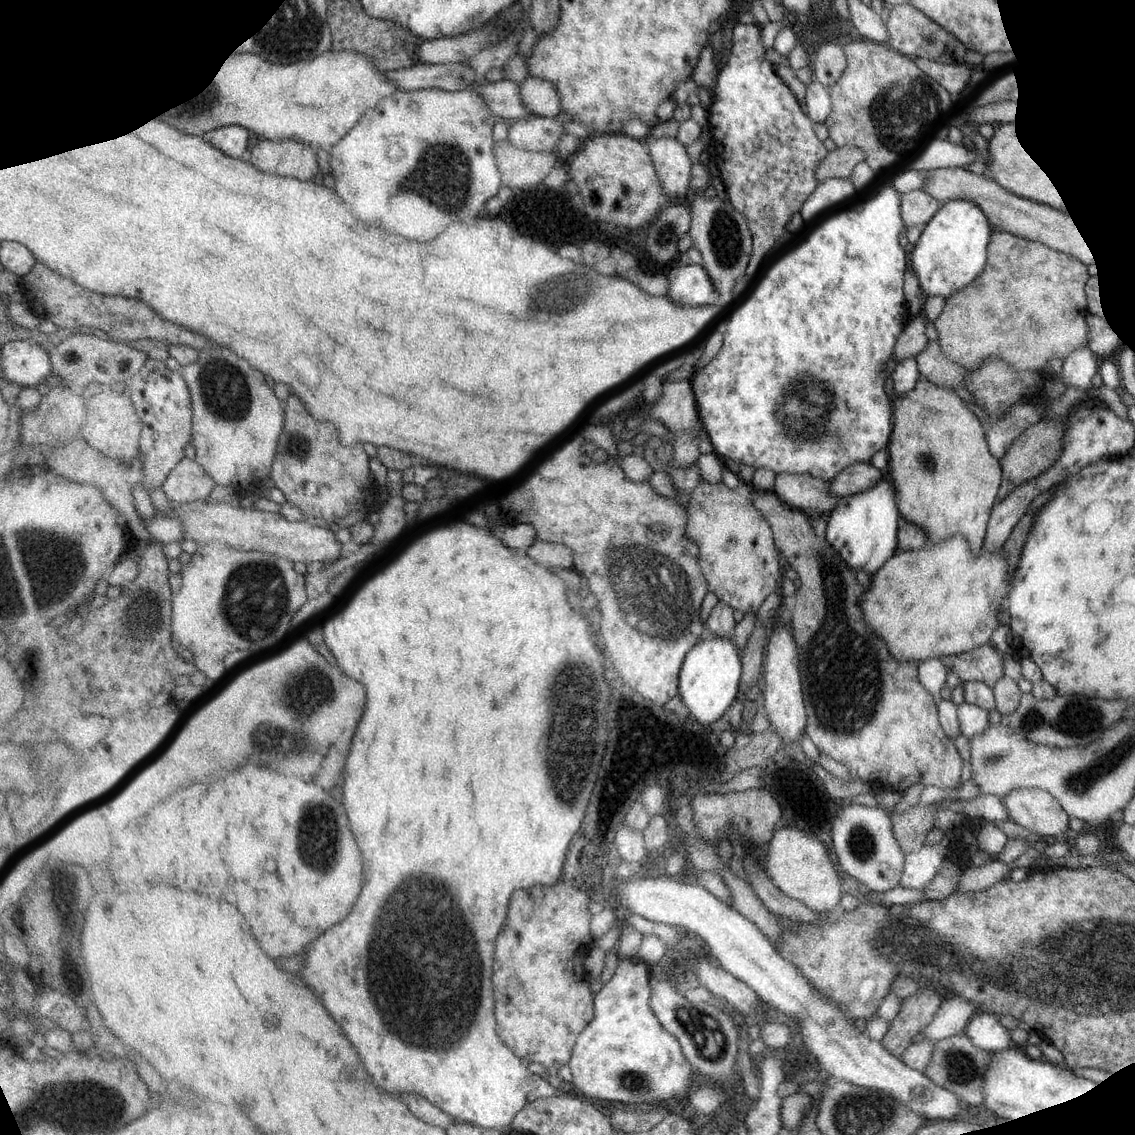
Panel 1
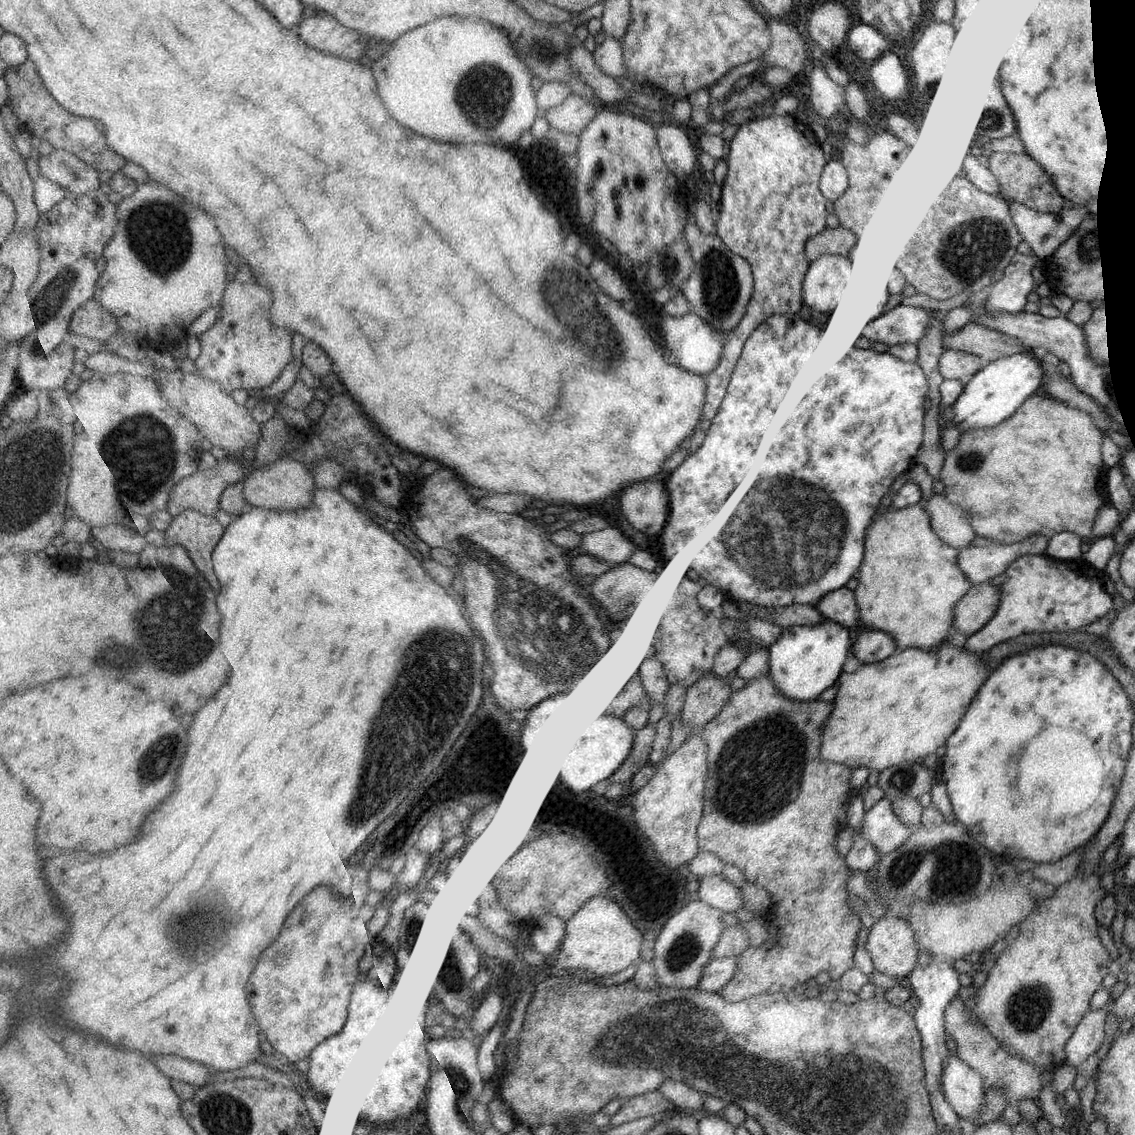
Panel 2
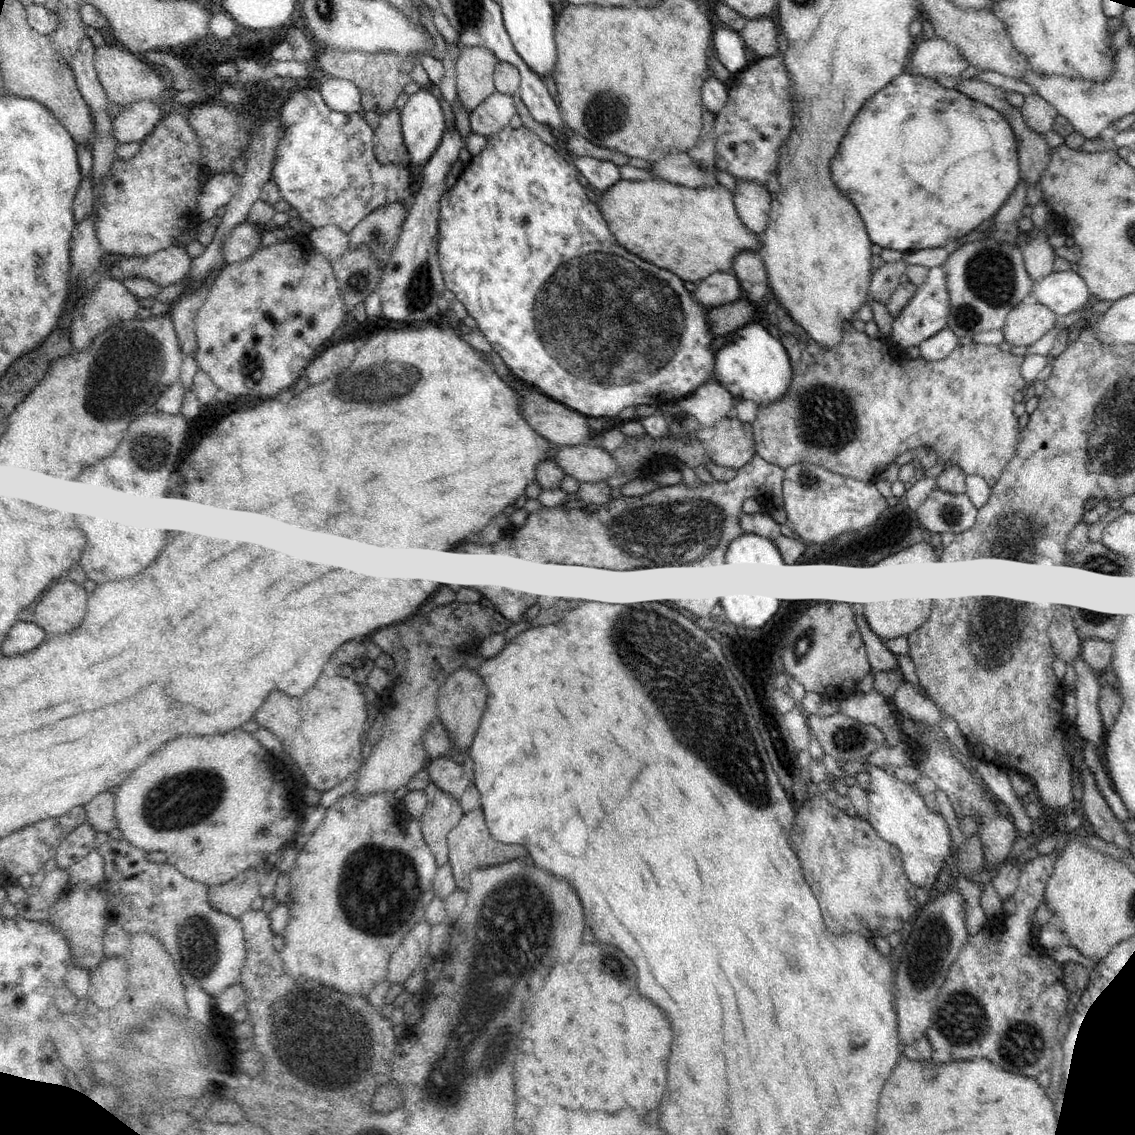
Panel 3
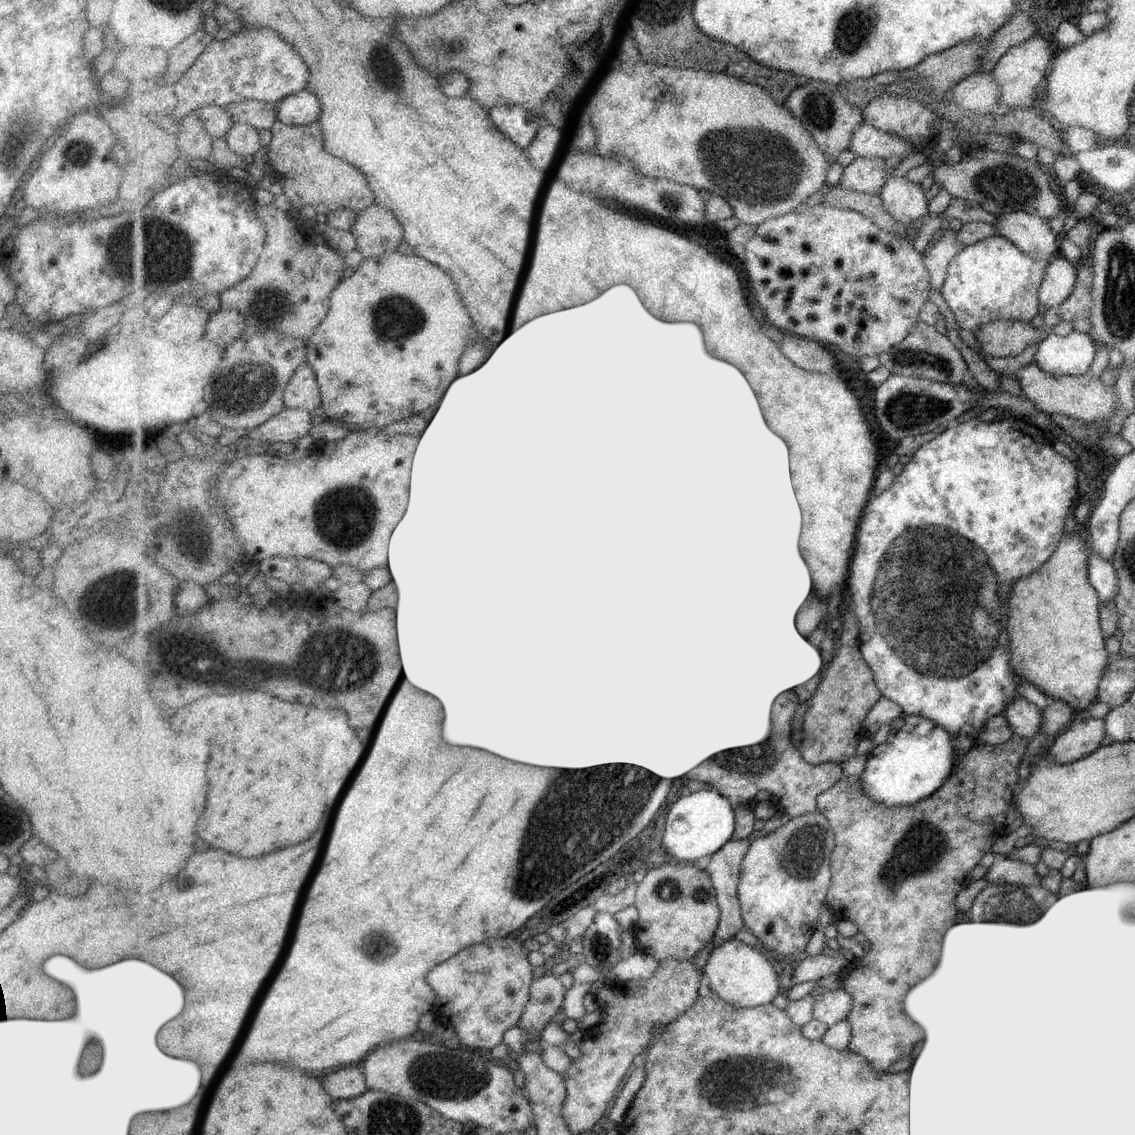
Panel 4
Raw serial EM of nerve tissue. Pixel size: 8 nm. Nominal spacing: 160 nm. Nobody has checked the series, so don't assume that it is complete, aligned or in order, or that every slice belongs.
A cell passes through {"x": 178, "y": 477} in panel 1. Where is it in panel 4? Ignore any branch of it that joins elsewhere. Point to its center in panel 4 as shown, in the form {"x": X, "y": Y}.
{"x": 303, "y": 392}

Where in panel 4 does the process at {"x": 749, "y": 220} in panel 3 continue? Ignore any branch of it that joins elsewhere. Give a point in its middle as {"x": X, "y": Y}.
{"x": 1083, "y": 739}

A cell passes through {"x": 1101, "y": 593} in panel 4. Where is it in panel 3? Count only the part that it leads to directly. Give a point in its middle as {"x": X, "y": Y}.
{"x": 600, "y": 174}

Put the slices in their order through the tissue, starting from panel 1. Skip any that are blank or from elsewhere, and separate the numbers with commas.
1, 2, 3, 4

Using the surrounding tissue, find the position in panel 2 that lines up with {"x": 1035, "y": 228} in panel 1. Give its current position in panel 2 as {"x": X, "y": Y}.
{"x": 1079, "y": 410}

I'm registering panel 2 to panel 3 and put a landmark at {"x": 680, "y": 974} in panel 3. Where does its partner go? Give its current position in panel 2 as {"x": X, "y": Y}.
{"x": 168, "y": 822}

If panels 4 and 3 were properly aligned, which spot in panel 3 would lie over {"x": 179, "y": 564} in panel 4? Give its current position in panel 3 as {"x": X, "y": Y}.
{"x": 359, "y": 1077}

